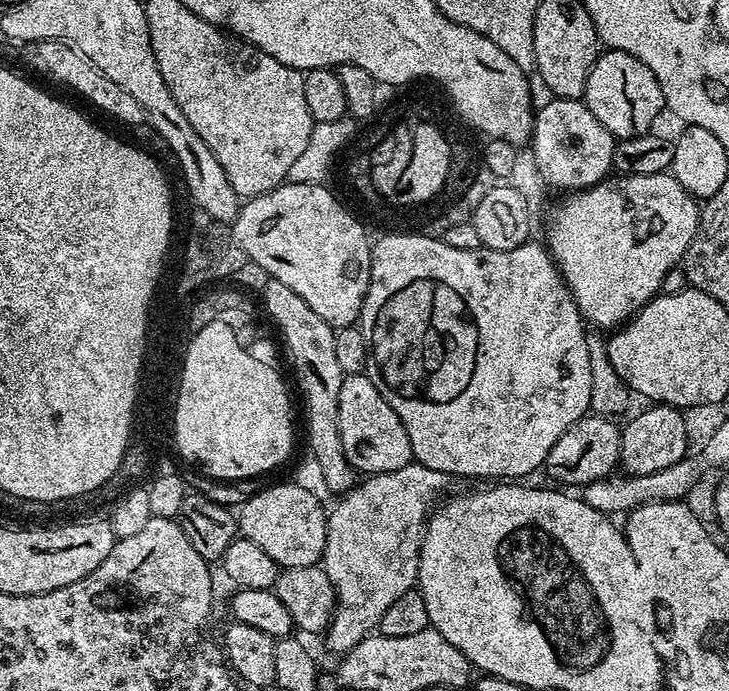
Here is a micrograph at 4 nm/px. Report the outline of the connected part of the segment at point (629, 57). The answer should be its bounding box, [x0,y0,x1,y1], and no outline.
[582,48,665,140]

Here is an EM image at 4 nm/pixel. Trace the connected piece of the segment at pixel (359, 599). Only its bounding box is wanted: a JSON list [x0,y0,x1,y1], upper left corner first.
[320,462,452,656]

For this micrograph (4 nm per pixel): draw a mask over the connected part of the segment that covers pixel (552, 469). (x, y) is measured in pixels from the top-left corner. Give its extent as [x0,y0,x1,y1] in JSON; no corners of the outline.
[543,414,621,486]

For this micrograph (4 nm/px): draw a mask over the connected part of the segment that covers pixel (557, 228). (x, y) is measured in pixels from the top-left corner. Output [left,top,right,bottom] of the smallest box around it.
[546,172,701,330]

